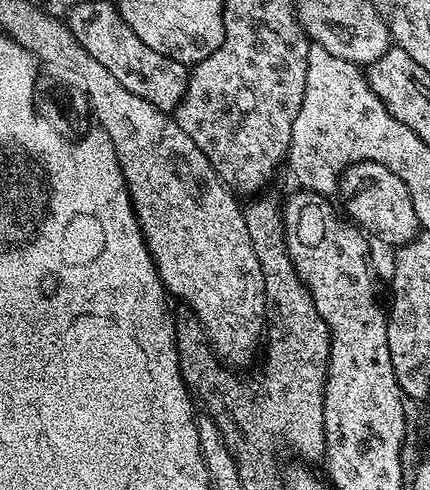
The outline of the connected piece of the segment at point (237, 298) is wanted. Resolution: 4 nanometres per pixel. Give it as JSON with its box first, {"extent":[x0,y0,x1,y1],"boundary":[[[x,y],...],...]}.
{"extent":[32,37,265,365],"boundary":[[[76,37],[69,39],[69,43],[61,43],[57,51],[37,51],[32,56],[37,61],[48,58],[50,62],[59,62],[60,66],[74,68],[83,76],[89,86],[84,98],[96,126],[105,131],[107,137],[111,137],[111,145],[115,145],[121,175],[125,178],[134,212],[141,224],[141,233],[149,246],[149,255],[157,267],[162,287],[172,298],[174,295],[181,299],[177,301],[190,307],[195,317],[199,317],[213,350],[222,360],[236,365],[238,361],[246,359],[250,353],[249,347],[257,336],[265,297],[261,273],[253,251],[250,251],[249,236],[234,206],[238,196],[217,176],[203,149],[199,149],[199,145],[195,145],[195,141],[191,141],[191,137],[179,129],[176,118],[151,105],[151,101],[143,101],[143,97],[135,97],[135,93],[123,89],[123,85],[119,85],[119,81],[115,81],[115,77],[111,77],[111,73],[107,73],[99,61],[95,61],[95,57],[91,57],[91,53],[79,45]]]}

